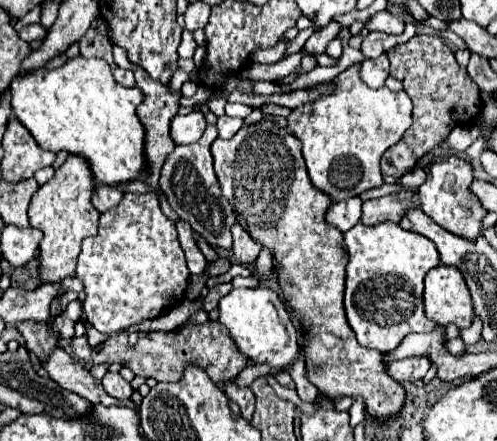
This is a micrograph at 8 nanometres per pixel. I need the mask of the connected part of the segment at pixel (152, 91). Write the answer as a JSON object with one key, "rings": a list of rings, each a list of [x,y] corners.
{"rings":[[[137,69],[135,71],[135,81],[137,81],[137,87],[143,91],[143,101],[141,101],[141,105],[137,107],[137,115],[139,115],[139,119],[141,119],[141,123],[143,123],[143,127],[145,127],[145,141],[147,141],[147,151],[145,151],[145,155],[147,155],[147,177],[145,177],[145,183],[147,185],[151,185],[155,191],[157,191],[157,197],[159,197],[159,201],[161,201],[161,209],[163,209],[163,213],[169,217],[169,219],[177,219],[177,213],[171,209],[171,205],[167,203],[167,199],[161,195],[161,189],[159,189],[159,171],[161,171],[161,167],[163,167],[163,161],[165,161],[165,155],[169,153],[169,151],[173,151],[173,147],[175,147],[175,143],[173,143],[173,139],[171,139],[171,135],[169,135],[169,123],[171,123],[171,119],[177,115],[177,111],[179,111],[179,101],[181,101],[181,91],[173,91],[169,85],[161,85],[159,81],[153,81],[149,75],[145,75],[145,71],[141,71],[141,69]]]}

